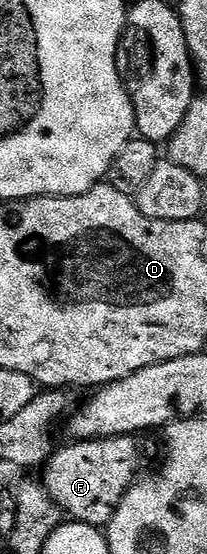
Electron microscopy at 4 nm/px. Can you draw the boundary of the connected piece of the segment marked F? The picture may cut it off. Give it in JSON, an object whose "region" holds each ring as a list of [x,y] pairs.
{"region":[[[136,436],[109,437],[103,441],[69,443],[66,449],[58,448],[43,466],[43,484],[62,514],[85,525],[108,526],[125,493],[138,480],[141,445],[137,441],[140,440]]]}

